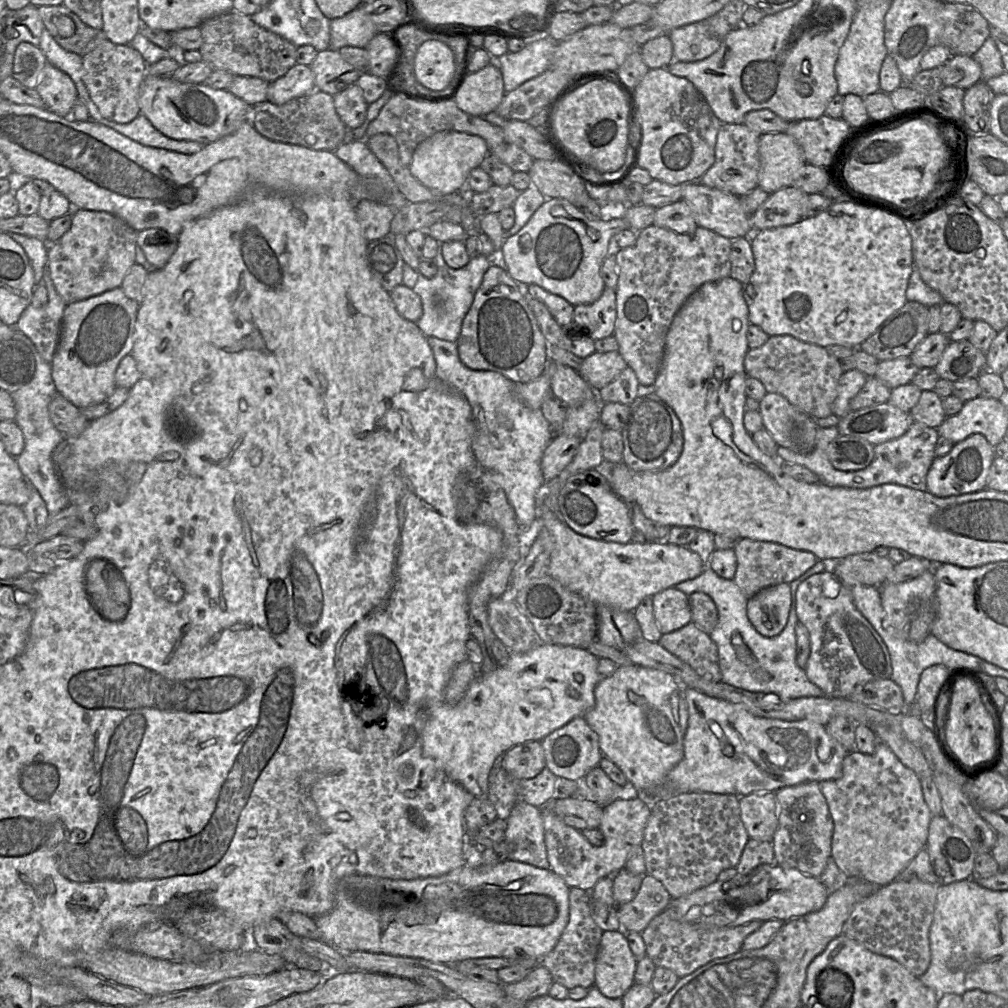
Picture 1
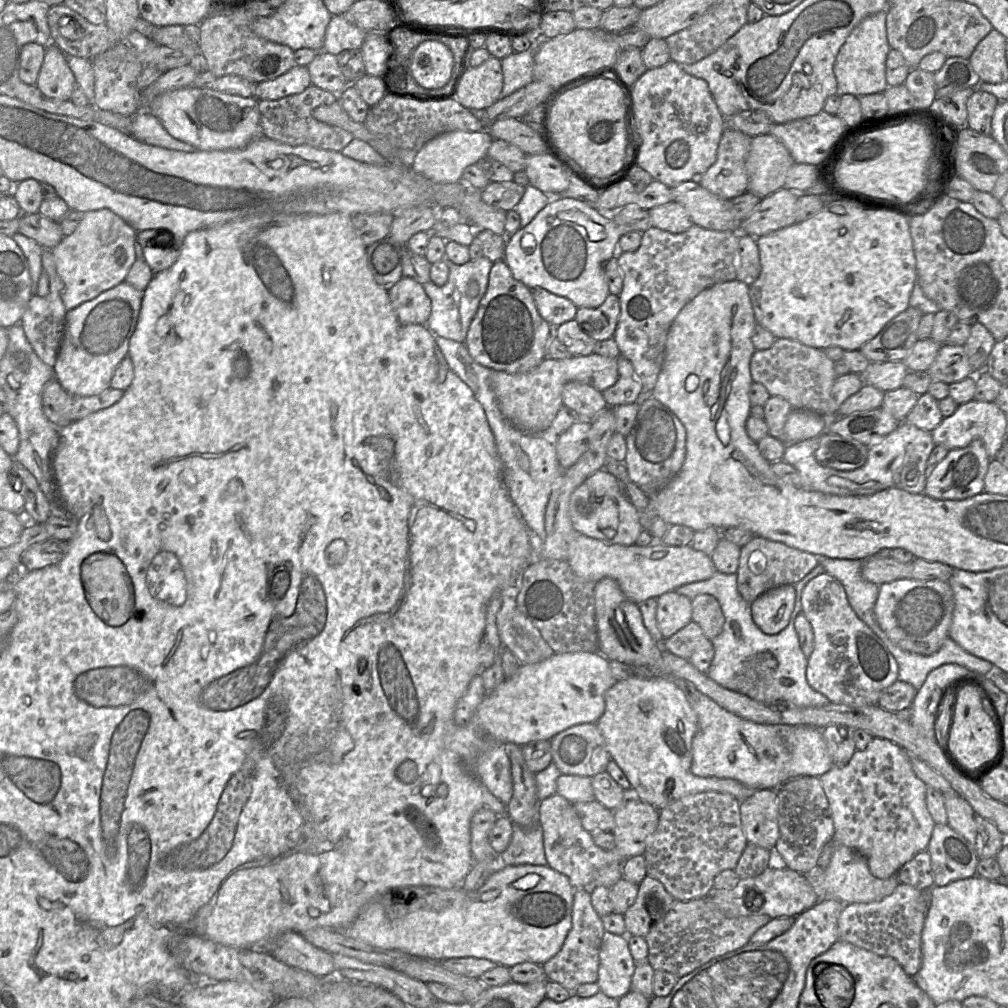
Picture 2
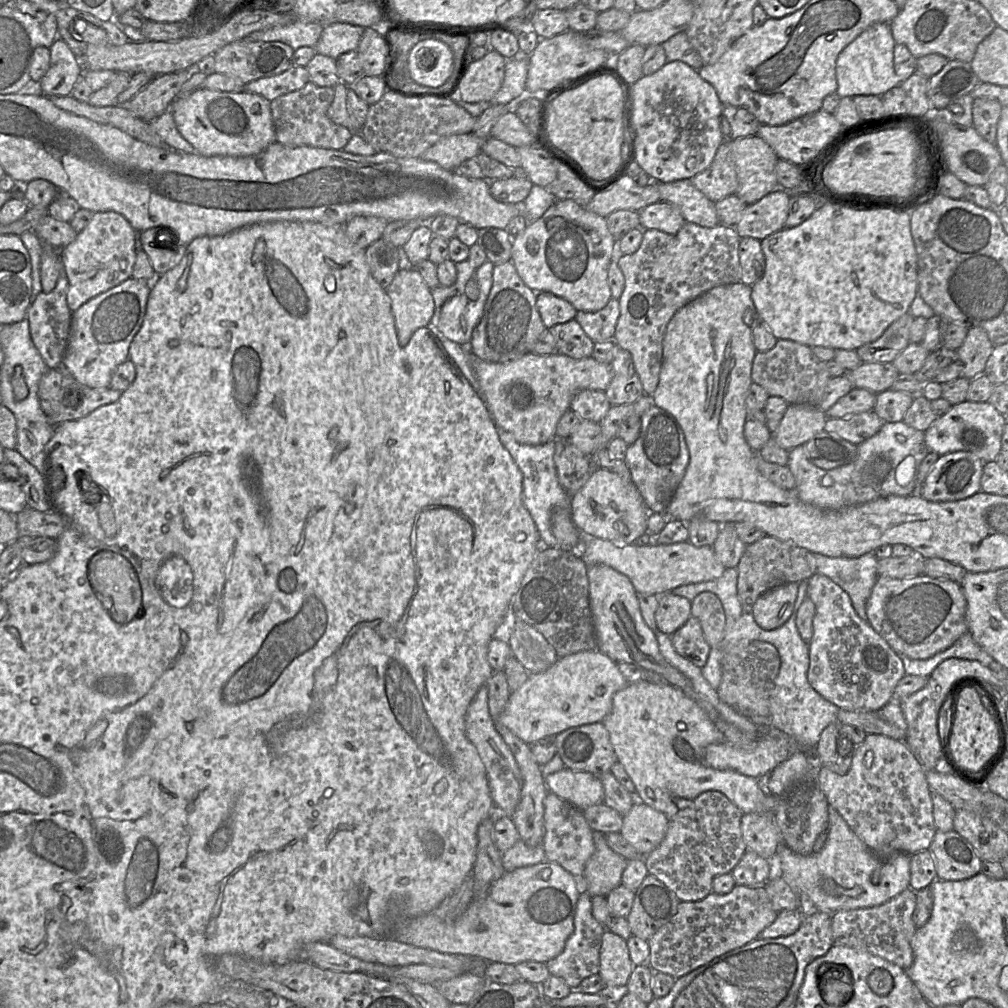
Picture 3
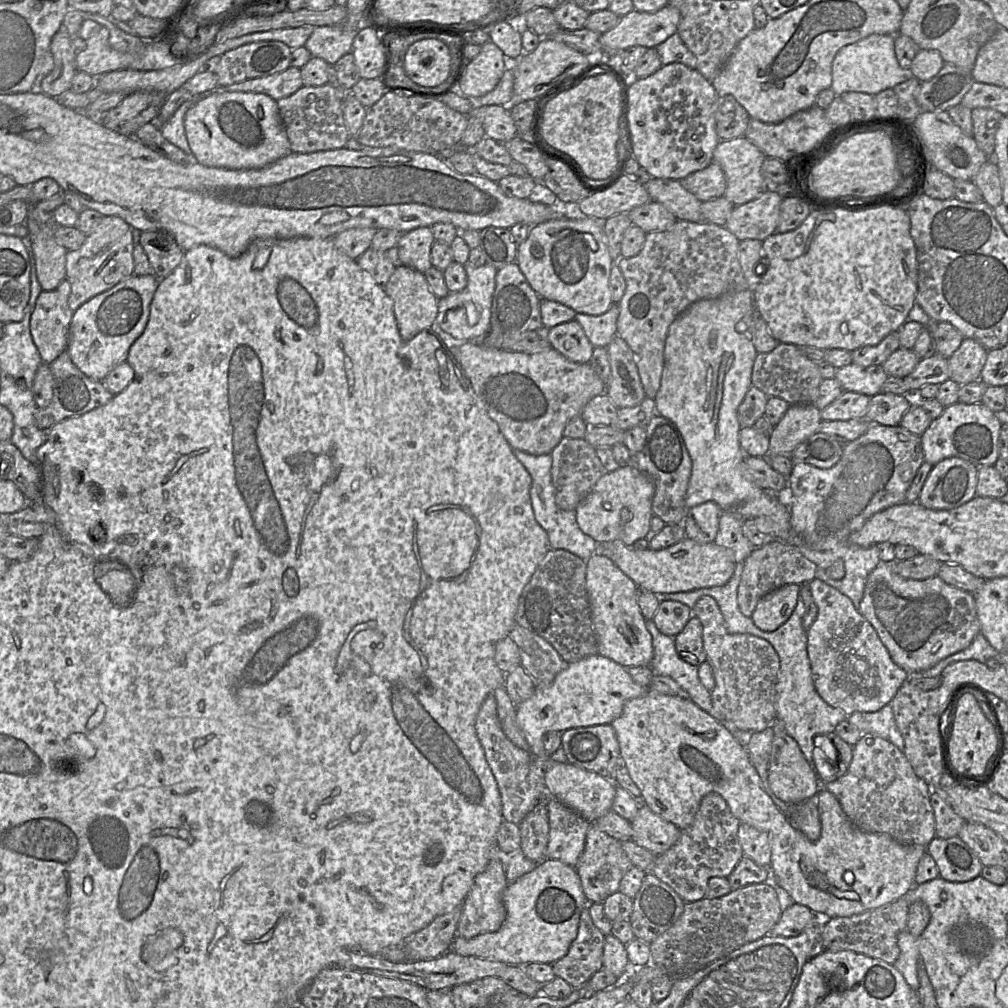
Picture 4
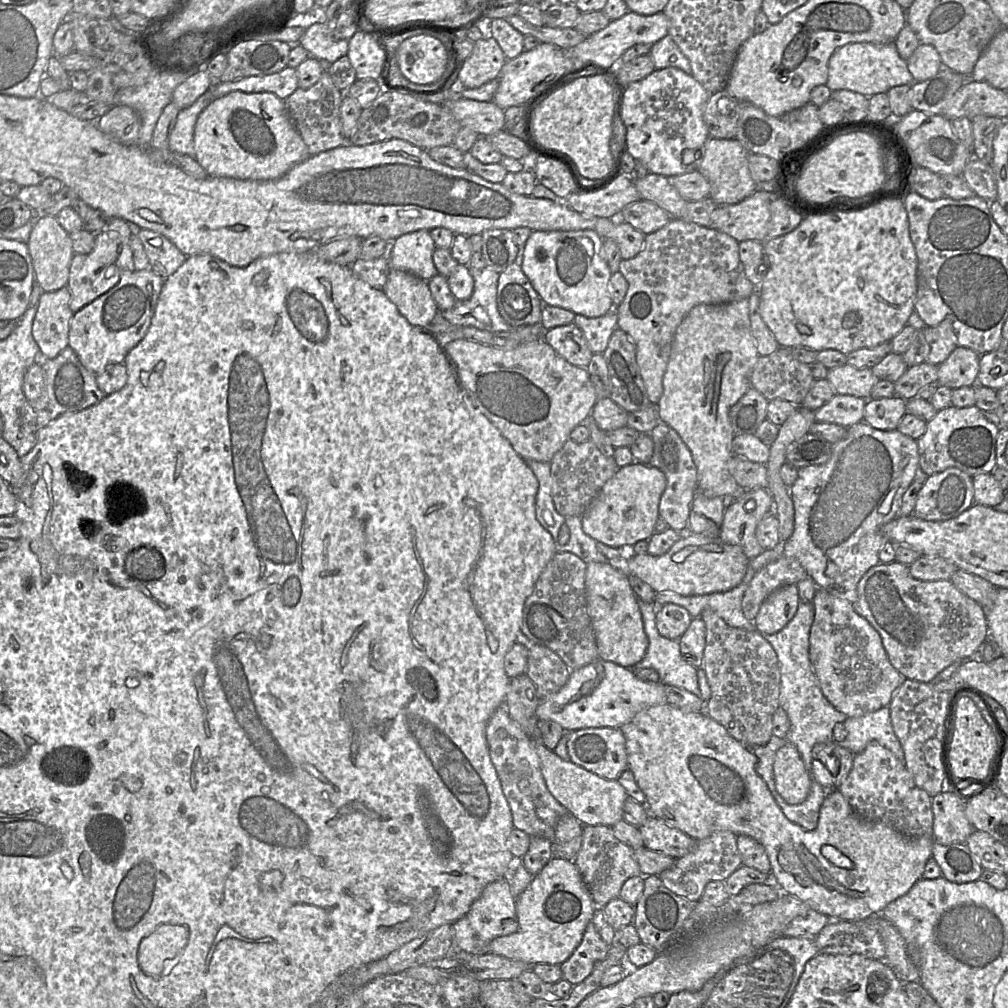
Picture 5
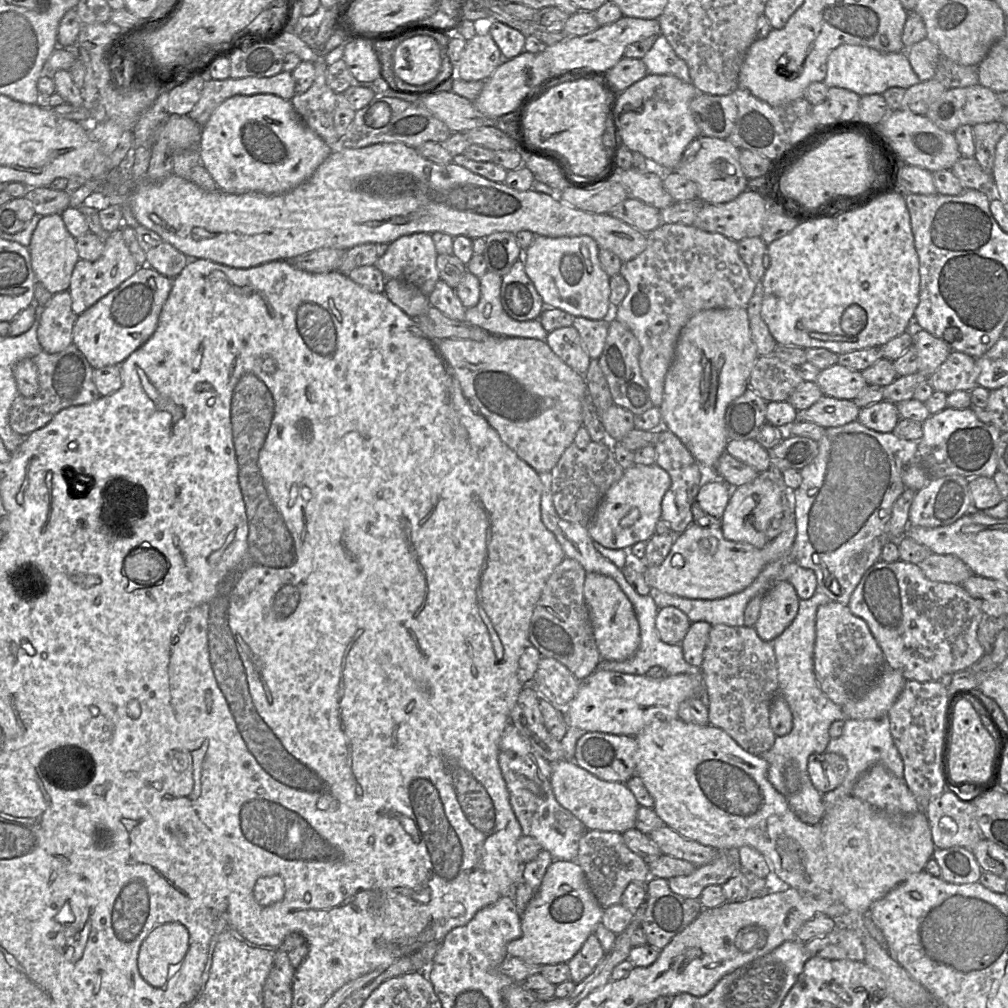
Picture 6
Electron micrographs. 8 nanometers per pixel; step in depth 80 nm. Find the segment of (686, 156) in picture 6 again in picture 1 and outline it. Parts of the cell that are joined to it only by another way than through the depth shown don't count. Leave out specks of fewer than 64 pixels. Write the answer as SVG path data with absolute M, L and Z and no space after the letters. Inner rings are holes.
M785 132L762 134L759 139L759 156L758 187L769 194L792 185L797 173L807 163L800 145Z

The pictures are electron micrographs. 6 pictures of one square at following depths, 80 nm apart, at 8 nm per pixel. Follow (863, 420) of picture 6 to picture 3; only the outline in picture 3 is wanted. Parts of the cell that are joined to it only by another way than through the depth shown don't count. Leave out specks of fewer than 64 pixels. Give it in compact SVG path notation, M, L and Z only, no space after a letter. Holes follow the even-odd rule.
M888 389L876 395L875 413L885 422L903 421L916 394Z

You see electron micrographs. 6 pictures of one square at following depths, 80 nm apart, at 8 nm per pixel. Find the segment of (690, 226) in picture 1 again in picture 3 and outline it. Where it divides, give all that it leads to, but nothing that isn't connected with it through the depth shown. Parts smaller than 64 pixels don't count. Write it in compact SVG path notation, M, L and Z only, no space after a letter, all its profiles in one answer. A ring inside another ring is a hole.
M658 201L638 211L642 229L657 229L668 234L677 233L686 223L679 209L666 201Z

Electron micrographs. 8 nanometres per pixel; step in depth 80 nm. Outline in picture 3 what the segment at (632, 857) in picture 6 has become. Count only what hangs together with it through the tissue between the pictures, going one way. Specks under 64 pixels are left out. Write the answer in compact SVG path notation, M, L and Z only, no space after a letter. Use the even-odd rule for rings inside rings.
M593 831L593 836L595 850L585 865L580 882L583 891L591 897L606 897L622 884L622 874L628 860L608 846L605 833Z

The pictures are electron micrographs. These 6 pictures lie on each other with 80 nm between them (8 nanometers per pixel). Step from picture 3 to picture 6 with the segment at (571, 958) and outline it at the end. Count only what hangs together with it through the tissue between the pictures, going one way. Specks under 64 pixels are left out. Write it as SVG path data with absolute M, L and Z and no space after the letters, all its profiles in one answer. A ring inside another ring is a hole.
M595 932L589 935L581 949L566 964L570 969L571 980L578 984L589 976L604 958L605 952Z

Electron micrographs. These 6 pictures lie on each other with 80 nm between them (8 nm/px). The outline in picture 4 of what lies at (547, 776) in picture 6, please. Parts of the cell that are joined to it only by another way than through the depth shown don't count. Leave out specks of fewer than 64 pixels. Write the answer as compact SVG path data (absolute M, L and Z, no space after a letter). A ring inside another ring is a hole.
M489 694L481 704L475 729L487 763L498 785L502 816L505 821L519 825L545 796L550 796L543 778L542 766L535 761L530 752L515 746L504 734L498 719L497 703L493 694Z

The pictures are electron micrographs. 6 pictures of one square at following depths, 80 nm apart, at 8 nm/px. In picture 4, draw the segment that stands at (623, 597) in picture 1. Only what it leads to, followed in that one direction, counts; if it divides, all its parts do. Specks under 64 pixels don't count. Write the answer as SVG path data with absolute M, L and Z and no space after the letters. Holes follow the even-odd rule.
M687 537L661 550L637 550L621 541L597 543L597 546L596 554L610 558L638 587L656 595L723 586L730 580L736 567L731 550L714 542L698 543Z

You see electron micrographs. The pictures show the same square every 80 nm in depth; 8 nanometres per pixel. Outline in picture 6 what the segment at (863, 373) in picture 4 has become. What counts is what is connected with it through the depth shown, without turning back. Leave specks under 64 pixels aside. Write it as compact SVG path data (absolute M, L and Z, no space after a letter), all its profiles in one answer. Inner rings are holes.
M839 363L821 370L815 383L823 395L846 400L854 400L867 386L860 371Z

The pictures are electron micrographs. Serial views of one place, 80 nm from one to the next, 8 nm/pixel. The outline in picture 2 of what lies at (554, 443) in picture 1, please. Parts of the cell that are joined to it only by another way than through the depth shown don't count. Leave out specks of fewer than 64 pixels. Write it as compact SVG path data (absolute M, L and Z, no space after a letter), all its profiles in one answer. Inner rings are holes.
M578 419L570 428L558 435L556 453L562 469L573 465L587 450L590 427L589 419Z

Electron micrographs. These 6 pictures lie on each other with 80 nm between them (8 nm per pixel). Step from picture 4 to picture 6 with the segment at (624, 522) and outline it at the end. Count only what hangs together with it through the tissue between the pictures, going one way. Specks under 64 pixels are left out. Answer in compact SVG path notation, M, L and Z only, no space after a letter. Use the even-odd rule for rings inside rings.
M657 464L633 465L613 484L600 502L587 530L594 542L610 549L629 551L638 542L648 542L656 534L663 496L671 486L669 474Z

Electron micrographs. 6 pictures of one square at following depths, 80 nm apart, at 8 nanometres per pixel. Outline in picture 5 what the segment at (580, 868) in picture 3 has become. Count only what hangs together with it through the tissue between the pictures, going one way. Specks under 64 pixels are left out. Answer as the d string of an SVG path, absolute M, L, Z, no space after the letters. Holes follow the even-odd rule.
M570 813L559 819L555 839L551 843L554 858L571 861L576 857L582 845L583 827L584 825Z

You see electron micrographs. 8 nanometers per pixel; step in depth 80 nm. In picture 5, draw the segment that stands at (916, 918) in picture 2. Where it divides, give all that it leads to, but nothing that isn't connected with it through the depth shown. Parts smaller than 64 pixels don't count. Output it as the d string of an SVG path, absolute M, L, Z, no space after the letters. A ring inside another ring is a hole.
M881 914L861 920L830 920L815 938L821 954L859 954L870 959L884 960L885 946L878 931Z

